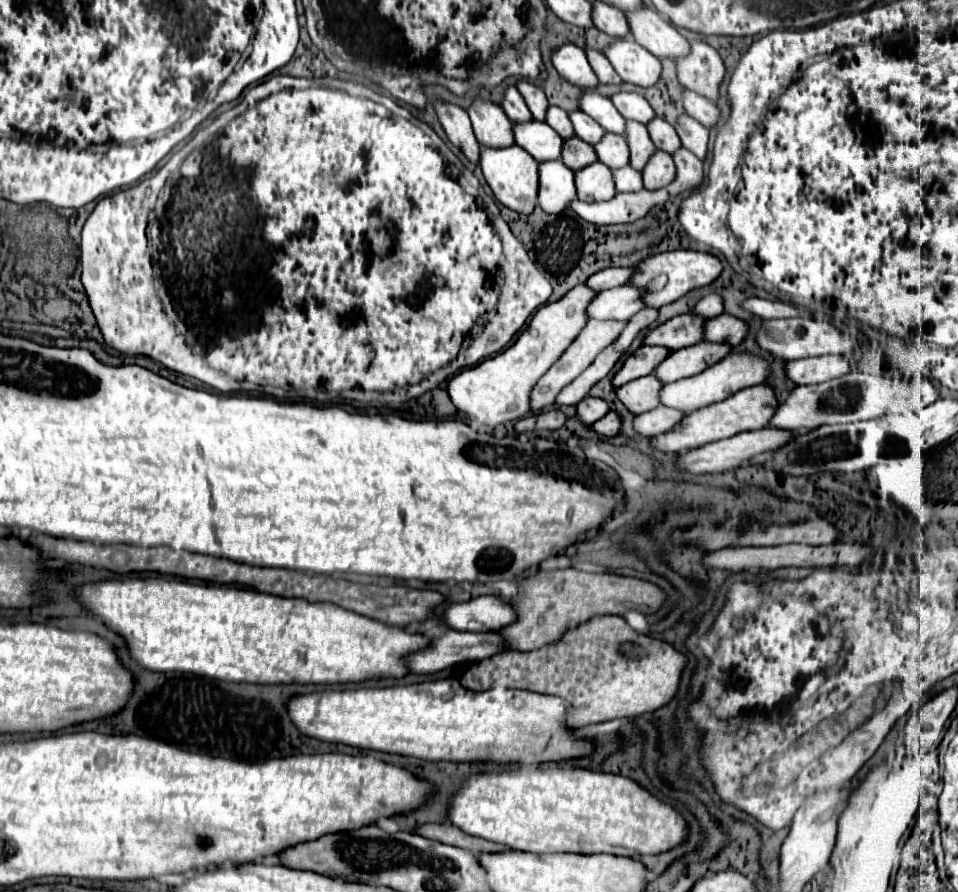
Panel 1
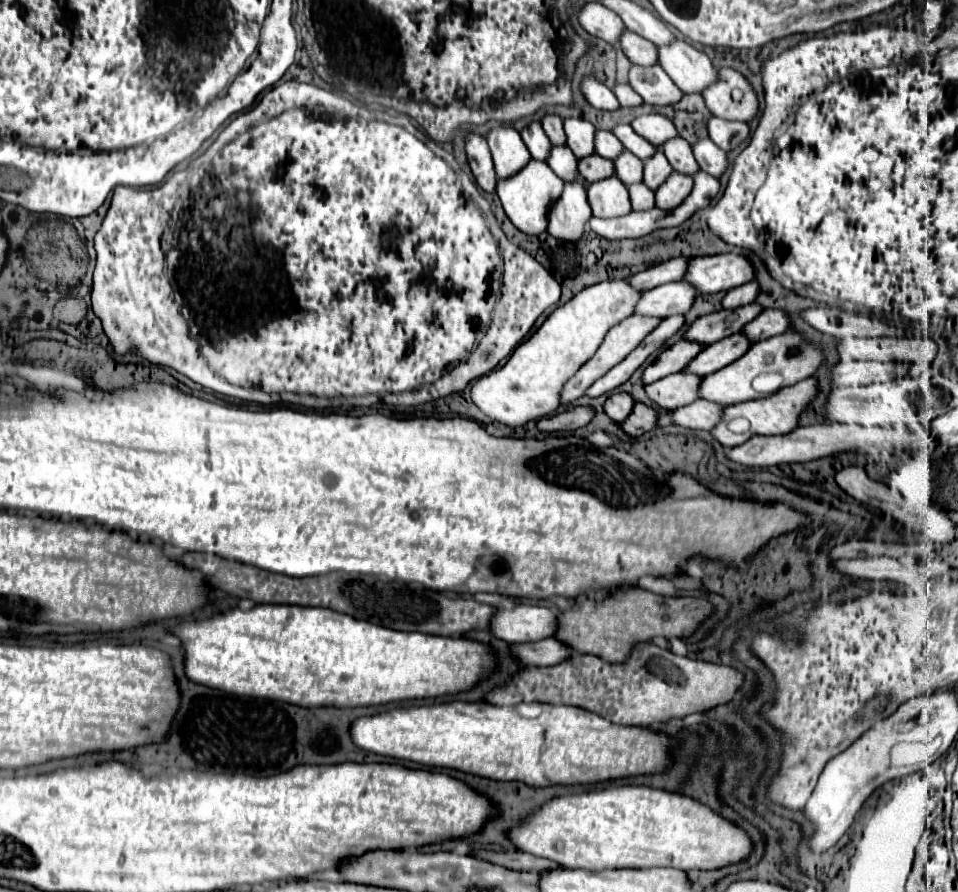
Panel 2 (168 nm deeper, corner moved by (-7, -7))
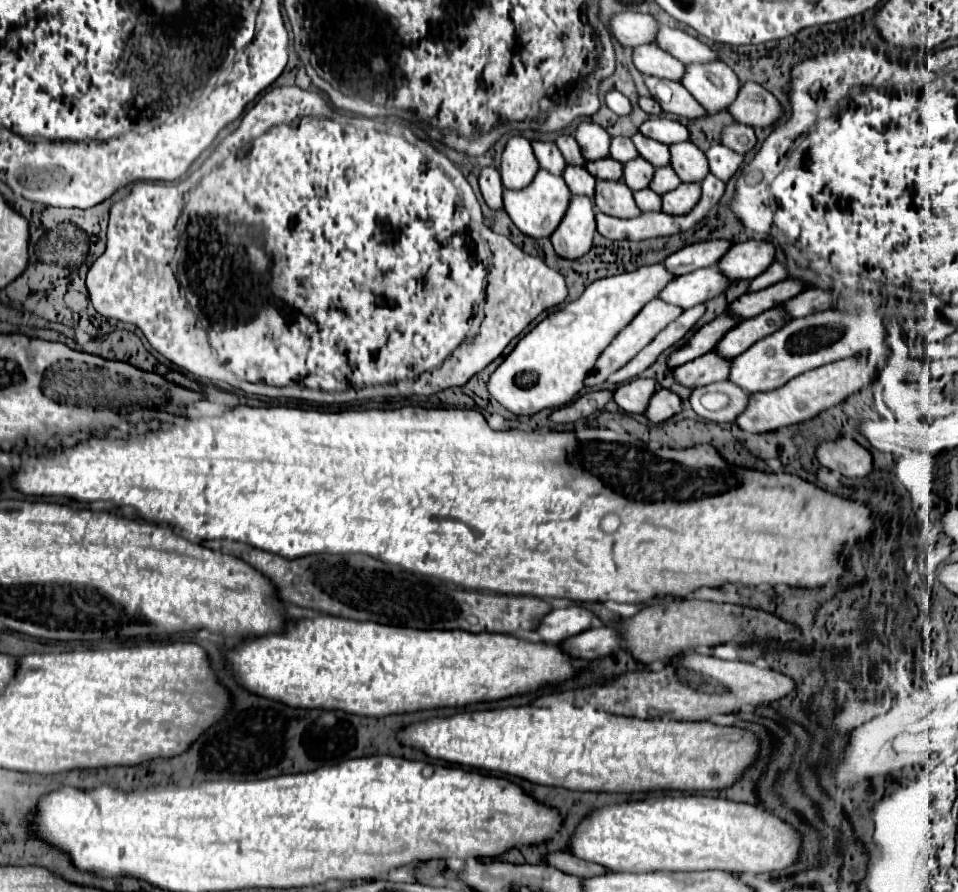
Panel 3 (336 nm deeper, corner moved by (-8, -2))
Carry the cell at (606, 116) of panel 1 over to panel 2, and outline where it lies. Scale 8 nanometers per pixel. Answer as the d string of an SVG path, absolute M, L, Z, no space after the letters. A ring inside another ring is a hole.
M617 125L617 127L613 129L613 133L615 133L615 137L625 145L627 151L631 151L633 155L637 155L637 157L643 159L643 161L651 159L651 157L659 151L659 147L651 145L647 139L643 139L641 135L637 135L631 125Z

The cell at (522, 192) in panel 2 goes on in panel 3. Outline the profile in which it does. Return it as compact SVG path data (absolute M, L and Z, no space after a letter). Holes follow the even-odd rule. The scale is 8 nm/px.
M540 168L536 172L534 180L526 188L504 190L504 210L508 212L508 216L512 218L516 228L532 238L542 238L542 236L552 234L552 230L558 226L558 222L562 220L562 216L568 208L568 200L570 200L570 190L568 190L564 178L552 174L544 168Z

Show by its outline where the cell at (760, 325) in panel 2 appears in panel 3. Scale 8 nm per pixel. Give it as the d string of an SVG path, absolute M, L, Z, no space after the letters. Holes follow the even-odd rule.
M804 290L802 294L790 298L786 304L782 304L782 310L786 318L794 320L800 316L808 316L814 312L822 312L830 308L834 302L834 294L826 290Z

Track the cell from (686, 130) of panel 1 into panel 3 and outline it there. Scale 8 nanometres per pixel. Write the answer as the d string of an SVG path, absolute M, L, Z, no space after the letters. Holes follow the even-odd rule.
M722 144L710 146L706 150L706 158L708 158L708 164L710 164L710 172L716 178L724 180L724 182L730 180L730 176L740 168L740 164L744 160L742 154L736 154L734 150L730 150L730 148L722 146Z

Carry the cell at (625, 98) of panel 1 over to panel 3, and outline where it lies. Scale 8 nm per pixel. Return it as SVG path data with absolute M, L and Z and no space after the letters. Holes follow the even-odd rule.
M650 116L642 126L640 132L652 140L658 140L662 144L674 144L688 140L688 130L678 120L662 118L662 116Z

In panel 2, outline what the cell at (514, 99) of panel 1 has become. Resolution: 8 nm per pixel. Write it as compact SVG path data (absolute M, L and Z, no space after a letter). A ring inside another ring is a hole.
M531 123L527 129L521 131L521 137L523 137L527 149L531 151L533 159L547 161L547 157L551 153L551 141L547 139L541 123Z

